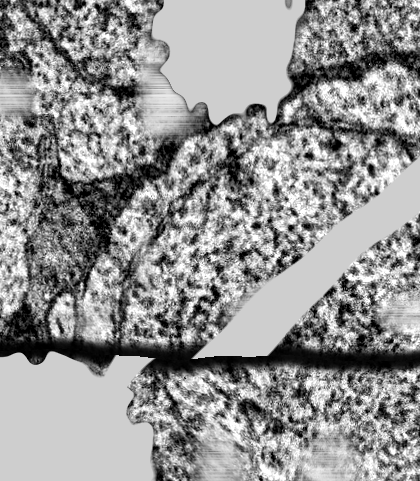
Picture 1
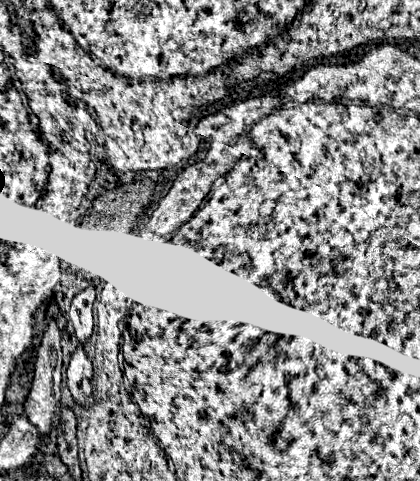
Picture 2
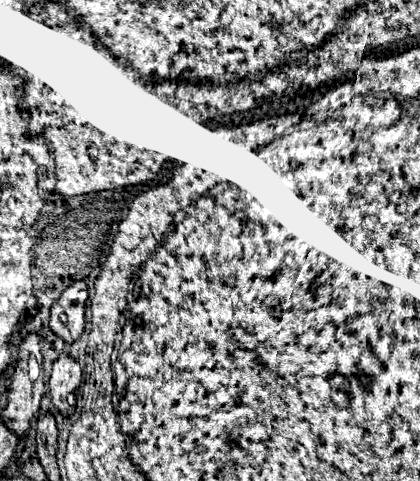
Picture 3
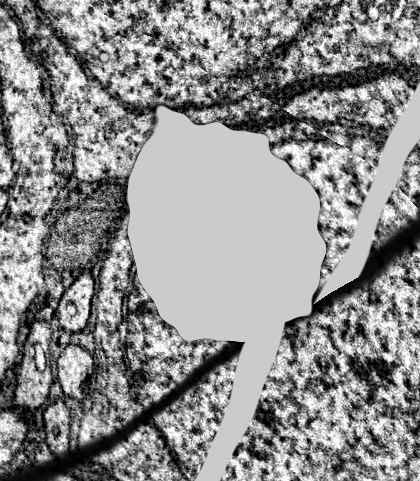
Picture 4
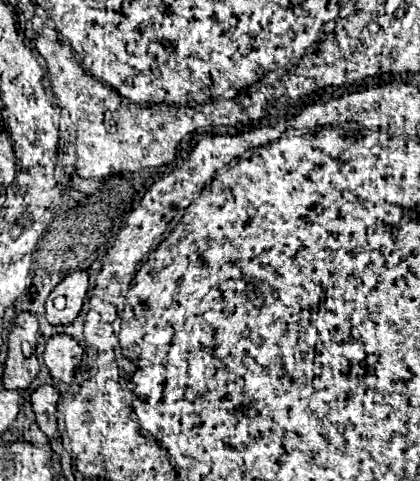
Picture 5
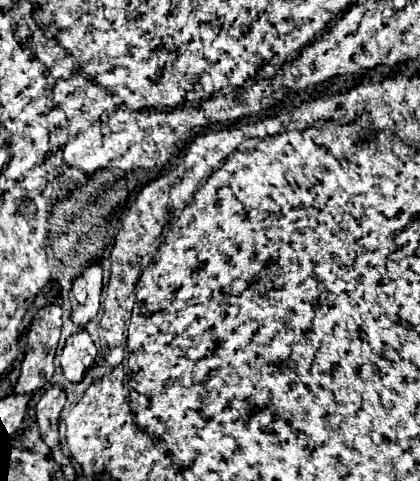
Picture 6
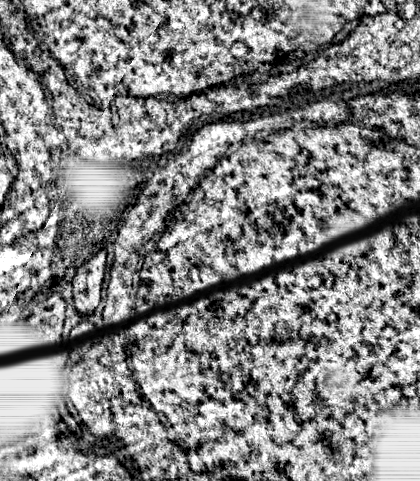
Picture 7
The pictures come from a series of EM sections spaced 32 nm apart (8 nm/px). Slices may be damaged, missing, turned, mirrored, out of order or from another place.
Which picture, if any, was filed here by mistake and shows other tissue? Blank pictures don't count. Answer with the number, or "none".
none

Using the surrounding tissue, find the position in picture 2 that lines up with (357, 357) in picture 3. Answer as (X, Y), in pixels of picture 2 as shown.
(365, 365)

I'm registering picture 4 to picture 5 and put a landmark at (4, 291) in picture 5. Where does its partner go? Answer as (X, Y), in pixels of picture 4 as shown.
(18, 290)

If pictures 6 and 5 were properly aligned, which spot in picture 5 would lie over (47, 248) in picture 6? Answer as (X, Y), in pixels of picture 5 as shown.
(33, 259)

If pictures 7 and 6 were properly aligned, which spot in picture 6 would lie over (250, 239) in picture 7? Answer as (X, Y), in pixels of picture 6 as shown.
(246, 235)

